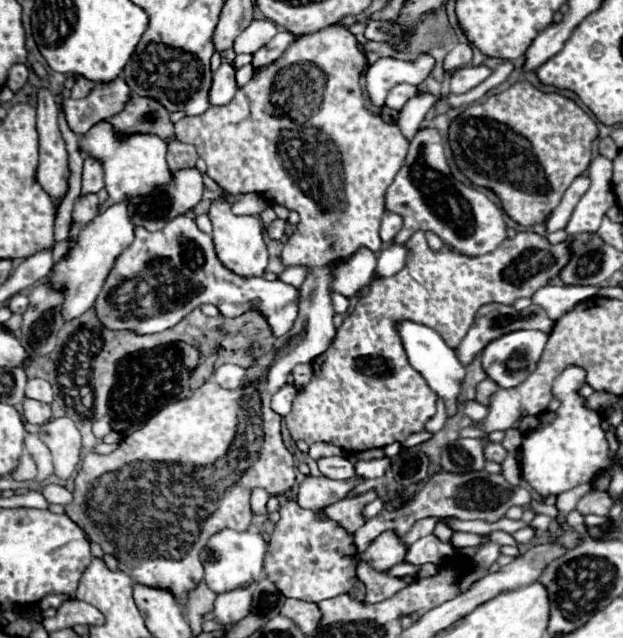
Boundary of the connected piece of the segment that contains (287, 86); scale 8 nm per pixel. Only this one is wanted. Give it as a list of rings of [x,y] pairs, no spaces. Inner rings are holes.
[[[329,26],[329,28],[323,28],[319,32],[313,32],[313,34],[307,34],[307,36],[299,36],[293,44],[289,44],[289,48],[283,52],[283,56],[279,60],[275,60],[269,68],[265,68],[257,76],[253,76],[249,80],[249,84],[245,84],[245,88],[239,88],[229,104],[211,106],[205,114],[201,114],[201,116],[185,116],[175,124],[177,140],[185,142],[185,144],[193,144],[197,148],[199,156],[207,162],[207,176],[213,178],[227,194],[239,196],[239,194],[245,194],[245,192],[259,192],[271,204],[281,204],[281,206],[285,206],[289,210],[299,212],[301,220],[297,224],[297,232],[285,242],[285,246],[281,250],[281,262],[287,268],[289,266],[305,266],[307,268],[305,282],[299,288],[299,316],[297,316],[293,328],[285,336],[275,340],[273,350],[269,350],[267,354],[263,354],[263,356],[259,356],[255,360],[255,364],[247,370],[247,378],[245,378],[245,384],[241,388],[229,392],[229,390],[221,388],[217,382],[205,382],[201,388],[197,388],[193,392],[191,398],[177,400],[177,402],[165,406],[163,410],[159,410],[153,418],[147,420],[145,426],[141,426],[139,430],[129,434],[119,444],[119,448],[115,452],[105,454],[105,456],[97,454],[97,452],[87,454],[85,460],[83,460],[83,466],[81,466],[77,478],[75,478],[75,490],[73,490],[75,498],[73,498],[73,504],[65,506],[67,516],[89,536],[91,542],[97,542],[103,548],[103,552],[113,554],[123,572],[129,572],[129,576],[133,576],[143,586],[169,590],[179,602],[183,602],[183,598],[189,596],[197,588],[199,582],[203,582],[203,566],[201,566],[201,560],[199,560],[199,552],[205,546],[205,542],[209,540],[209,536],[213,536],[213,532],[219,532],[223,528],[233,528],[233,530],[247,530],[249,528],[251,518],[253,518],[253,512],[251,512],[251,506],[249,506],[251,490],[259,486],[259,488],[265,488],[269,494],[281,496],[281,494],[289,494],[291,488],[295,486],[293,454],[283,444],[281,416],[271,410],[271,398],[273,398],[275,392],[279,392],[287,384],[287,376],[291,374],[295,364],[313,362],[317,356],[321,356],[329,348],[329,344],[335,338],[335,324],[333,324],[335,310],[333,310],[333,302],[331,302],[335,264],[349,260],[361,248],[369,248],[375,254],[381,250],[379,226],[381,226],[381,218],[385,214],[385,208],[383,208],[385,190],[389,188],[389,184],[393,182],[393,178],[399,172],[401,164],[405,162],[405,152],[407,152],[407,144],[409,142],[407,142],[407,138],[403,136],[403,132],[399,130],[397,124],[385,122],[381,116],[377,116],[371,110],[367,110],[367,106],[365,106],[367,102],[365,102],[365,96],[363,96],[361,86],[359,86],[359,74],[363,72],[365,64],[367,64],[365,54],[361,52],[355,36],[343,26]]]

